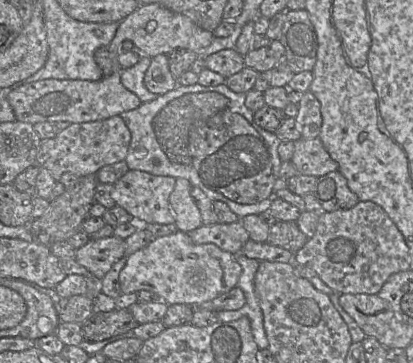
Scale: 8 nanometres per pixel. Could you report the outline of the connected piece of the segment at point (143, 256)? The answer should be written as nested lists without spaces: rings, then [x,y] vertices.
[[[177,230],[154,238],[144,248],[127,255],[126,265],[120,272],[120,289],[122,294],[150,291],[167,305],[200,306],[237,287],[241,273],[237,255],[212,243],[195,244],[189,233]]]

